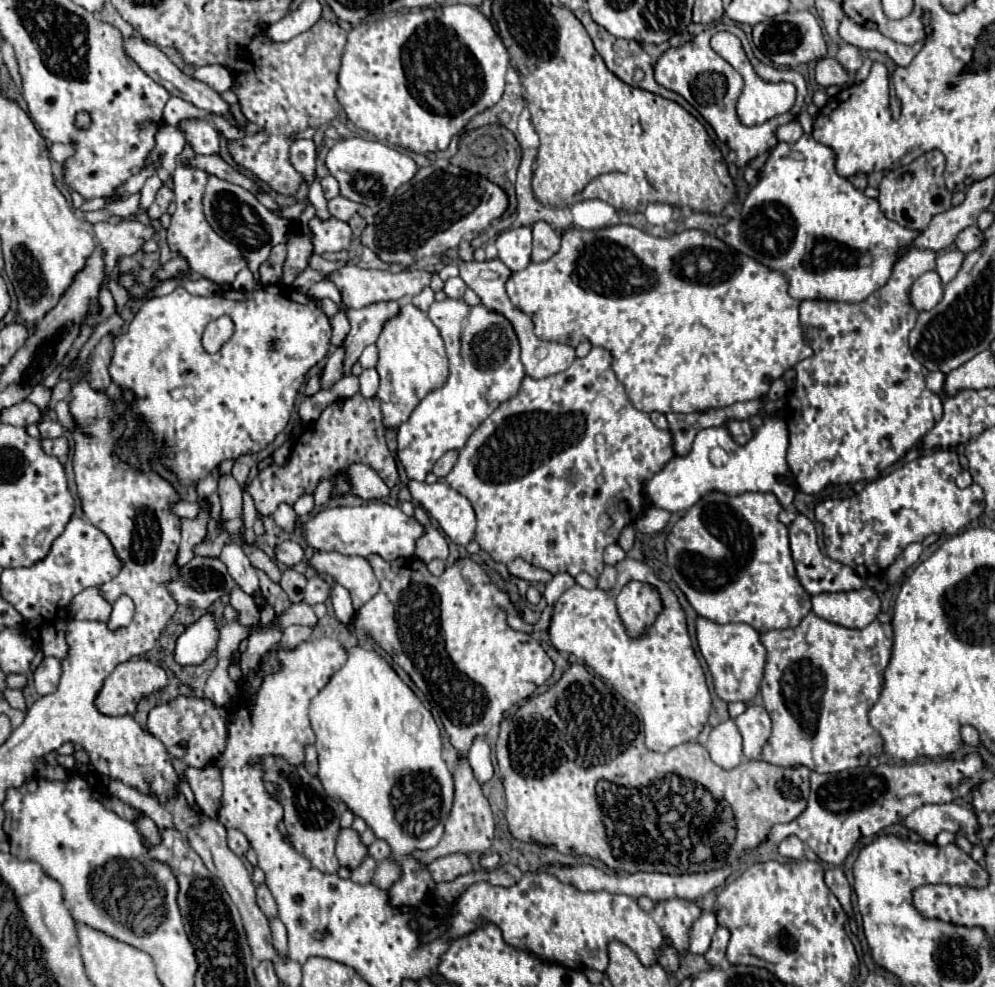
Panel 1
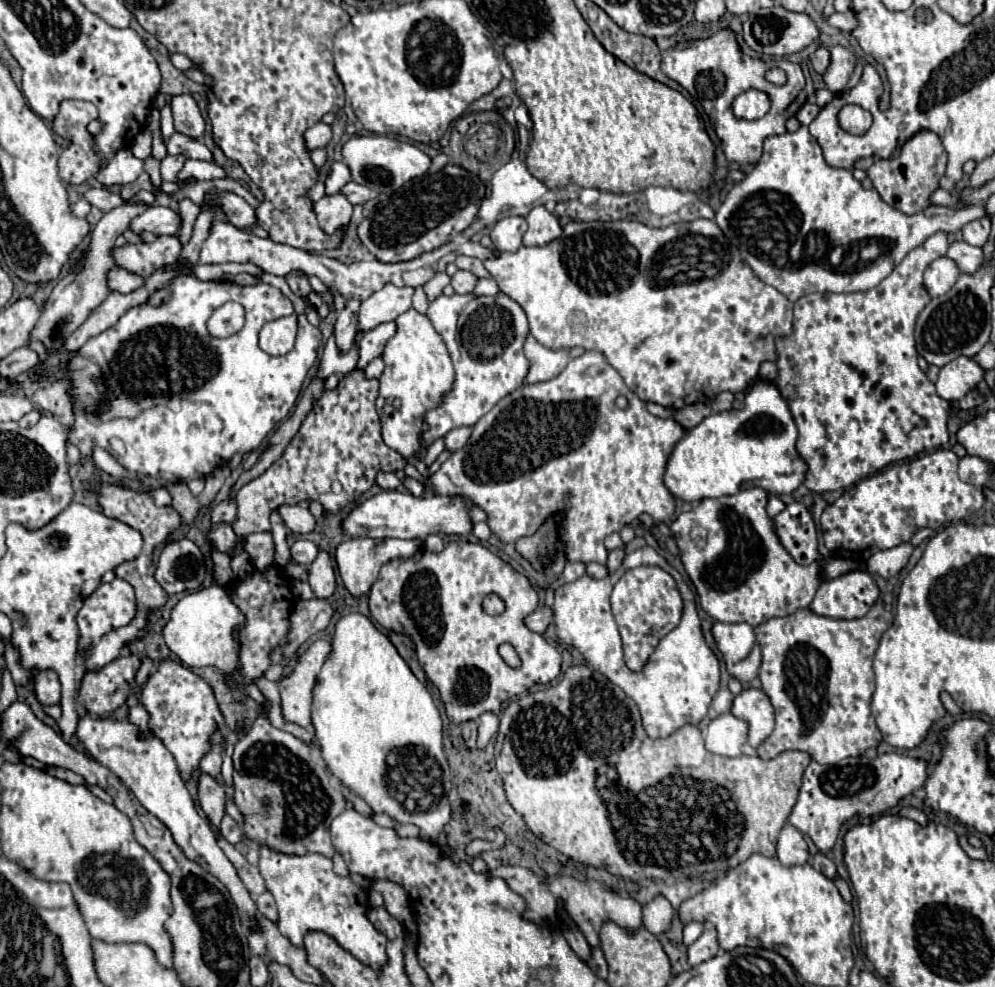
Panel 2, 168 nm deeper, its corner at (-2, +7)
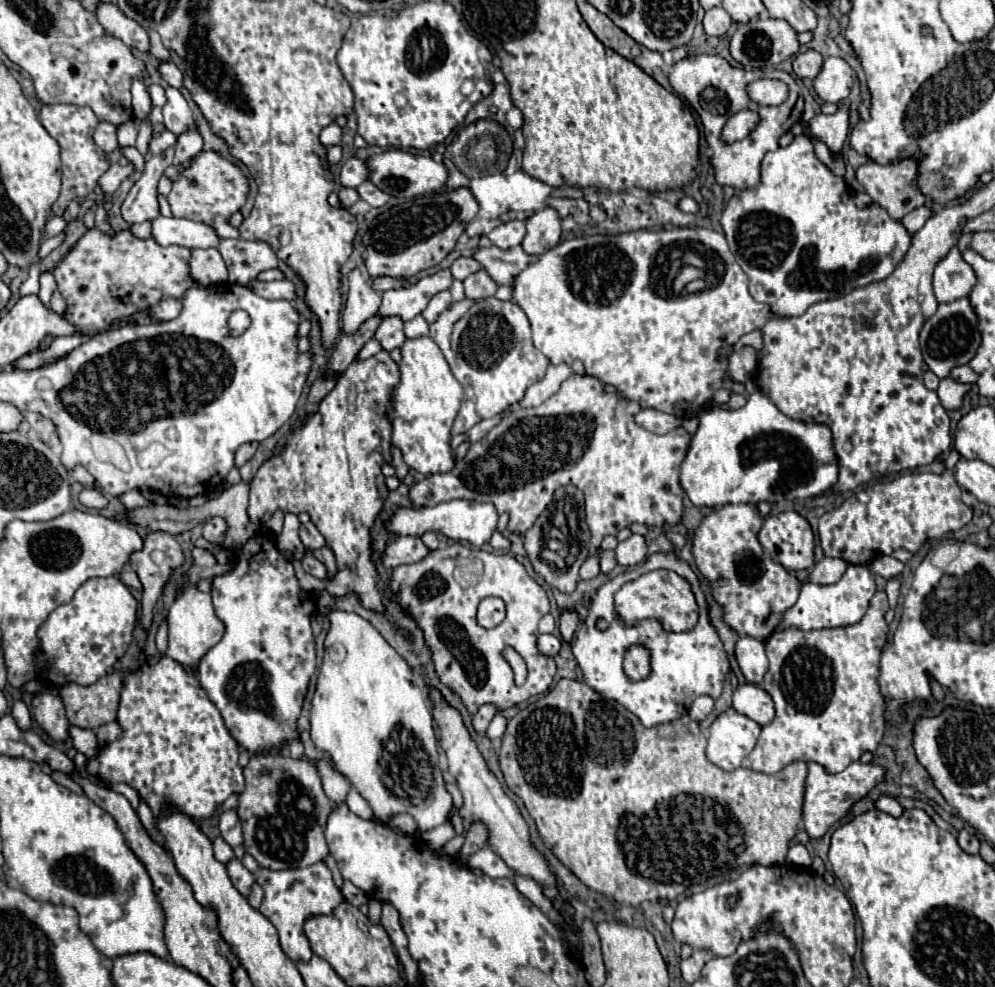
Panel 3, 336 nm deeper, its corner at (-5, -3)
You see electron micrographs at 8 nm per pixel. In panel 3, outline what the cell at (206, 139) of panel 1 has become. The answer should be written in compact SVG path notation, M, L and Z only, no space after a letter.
M172 86L166 88L166 104L162 106L162 116L164 116L164 126L176 136L182 134L182 130L188 130L190 126L194 126L194 118L188 102L180 94L180 90Z

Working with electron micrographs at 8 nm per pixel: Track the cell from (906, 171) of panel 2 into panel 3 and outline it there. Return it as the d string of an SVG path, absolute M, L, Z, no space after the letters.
M870 160L856 168L856 180L866 188L872 202L882 206L894 220L900 220L902 216L906 216L918 206L924 206L926 202L926 196L912 184L914 178L916 178L916 160L902 160L898 164L888 164L888 166L880 166Z

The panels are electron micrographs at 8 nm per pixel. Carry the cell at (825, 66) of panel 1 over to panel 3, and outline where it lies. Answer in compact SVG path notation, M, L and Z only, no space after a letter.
M806 50L794 56L792 68L798 78L816 78L818 70L822 68L822 62L824 58L816 50Z

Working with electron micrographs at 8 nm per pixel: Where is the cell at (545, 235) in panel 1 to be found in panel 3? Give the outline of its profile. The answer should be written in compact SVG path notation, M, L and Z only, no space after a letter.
M544 208L526 218L526 236L522 240L522 248L528 254L540 256L546 250L554 248L560 242L560 216L554 208Z

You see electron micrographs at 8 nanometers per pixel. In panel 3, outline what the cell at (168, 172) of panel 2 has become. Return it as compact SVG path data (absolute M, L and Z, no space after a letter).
M188 128L186 132L178 134L174 164L188 162L194 154L198 154L198 150L202 150L202 136L200 136L198 128Z

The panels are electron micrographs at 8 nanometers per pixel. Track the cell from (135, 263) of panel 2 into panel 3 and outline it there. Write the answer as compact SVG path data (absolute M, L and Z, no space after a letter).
M90 228L54 268L58 292L68 304L62 318L82 334L108 332L114 322L122 320L128 324L156 322L150 310L166 298L182 300L184 292L194 284L188 262L188 248L164 248L152 236L142 240L130 230L110 236L98 228Z

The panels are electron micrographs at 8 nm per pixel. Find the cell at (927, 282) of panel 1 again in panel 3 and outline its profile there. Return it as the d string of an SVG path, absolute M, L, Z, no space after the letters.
M952 248L934 268L934 294L940 304L954 302L970 294L976 284L974 268L962 258L958 248Z

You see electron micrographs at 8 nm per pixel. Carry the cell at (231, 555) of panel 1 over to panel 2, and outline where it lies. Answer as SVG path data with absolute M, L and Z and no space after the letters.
M217 524L217 526L211 526L209 540L217 546L219 552L229 554L229 556L233 554L233 548L237 546L237 536L235 536L231 524Z

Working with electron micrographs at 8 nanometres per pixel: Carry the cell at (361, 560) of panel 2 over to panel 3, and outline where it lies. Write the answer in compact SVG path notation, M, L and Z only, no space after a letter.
M400 536L388 544L384 554L386 568L396 568L400 564L412 564L428 554L428 546L418 536Z

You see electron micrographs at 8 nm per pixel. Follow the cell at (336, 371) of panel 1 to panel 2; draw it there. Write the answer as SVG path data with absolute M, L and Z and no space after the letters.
M349 300L347 308L341 310L337 314L337 322L335 322L335 340L337 340L337 348L339 354L347 354L355 342L355 316L359 312L359 302L357 300Z

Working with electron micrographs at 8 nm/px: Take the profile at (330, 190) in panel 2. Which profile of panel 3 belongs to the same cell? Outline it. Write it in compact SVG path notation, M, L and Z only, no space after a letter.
M352 156L346 160L346 164L342 166L342 174L340 174L340 180L342 180L342 186L346 188L356 188L360 186L364 180L368 180L370 176L370 170L366 166L364 160Z

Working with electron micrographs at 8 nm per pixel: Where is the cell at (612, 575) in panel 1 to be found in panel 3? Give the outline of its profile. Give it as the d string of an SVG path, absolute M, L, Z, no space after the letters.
M632 534L628 540L618 542L616 560L620 566L636 566L646 558L646 540L640 534Z

